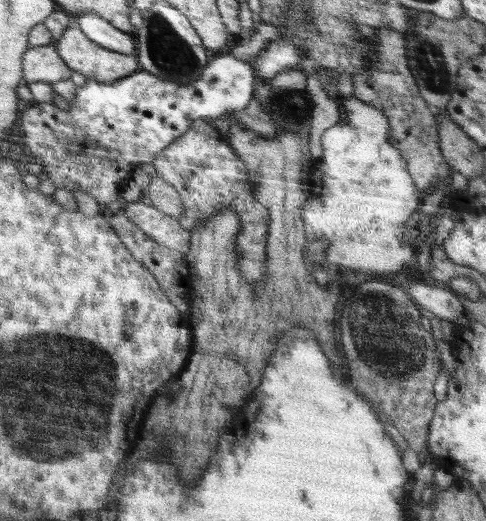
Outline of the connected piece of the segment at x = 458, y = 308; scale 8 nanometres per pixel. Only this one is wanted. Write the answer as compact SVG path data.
M413 283L409 287L408 294L411 295L411 299L415 300L415 303L424 307L430 316L437 315L441 319L452 320L465 312L453 290L431 287L427 283Z

